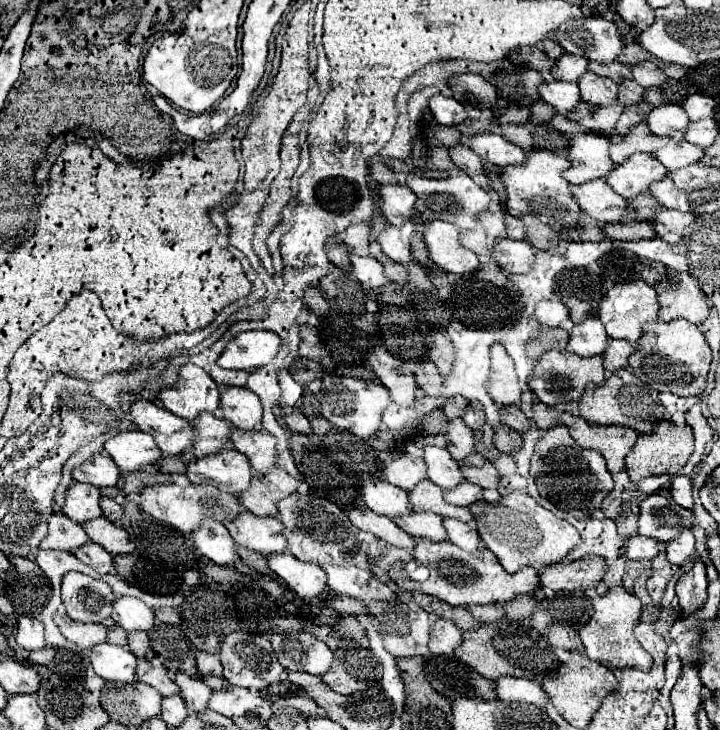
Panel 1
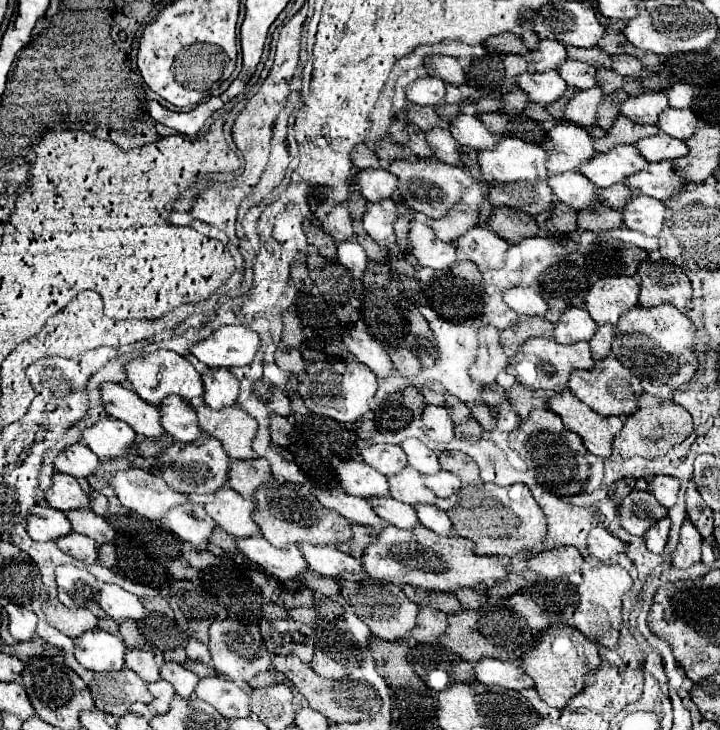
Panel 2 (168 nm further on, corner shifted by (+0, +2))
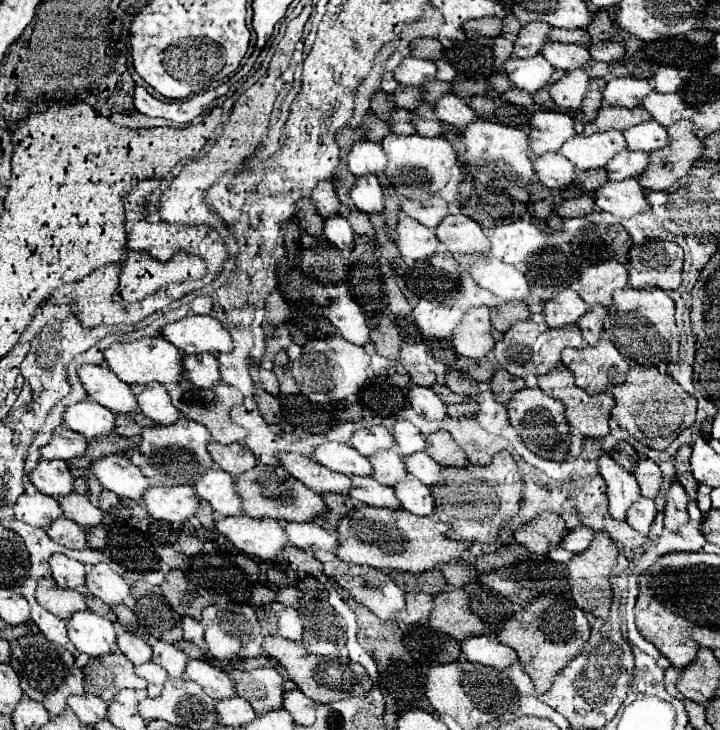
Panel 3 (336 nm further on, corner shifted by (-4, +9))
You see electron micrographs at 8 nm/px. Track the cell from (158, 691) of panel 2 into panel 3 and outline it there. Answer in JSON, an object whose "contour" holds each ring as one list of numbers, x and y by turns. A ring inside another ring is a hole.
{"contour":[[144,662,140,666,134,666,134,672,148,680,148,688,146,688,148,696,158,696,158,692,162,692,164,680,168,678,166,670,154,662]]}

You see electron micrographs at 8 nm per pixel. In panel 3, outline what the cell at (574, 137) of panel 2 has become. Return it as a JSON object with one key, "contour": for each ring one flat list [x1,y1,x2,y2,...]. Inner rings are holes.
{"contour":[[536,110,528,122,530,152,558,152,558,148,574,136,572,116,558,110]]}

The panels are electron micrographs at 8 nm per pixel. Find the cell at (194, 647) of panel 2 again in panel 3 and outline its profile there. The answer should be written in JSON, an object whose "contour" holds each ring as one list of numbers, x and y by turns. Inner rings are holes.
{"contour":[[184,616,184,618,182,618,182,630,184,630,184,640,194,642,194,644,198,644,198,646,204,644,204,632,202,632,202,626,200,626,200,622,196,622,194,618]]}

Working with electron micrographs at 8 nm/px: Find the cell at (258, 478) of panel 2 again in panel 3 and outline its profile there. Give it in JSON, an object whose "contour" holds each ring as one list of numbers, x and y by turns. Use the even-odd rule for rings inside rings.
{"contour":[[210,442,208,444,208,452,212,456,212,460,226,470,230,476,240,476,242,472,250,470,256,464,254,454,248,450,246,444,218,444,218,442]]}

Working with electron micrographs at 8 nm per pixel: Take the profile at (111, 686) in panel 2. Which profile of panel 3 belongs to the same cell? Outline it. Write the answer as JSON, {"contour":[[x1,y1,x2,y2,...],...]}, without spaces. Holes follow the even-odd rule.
{"contour":[[110,652,98,658,90,658,82,672,86,692,96,694,106,702,110,702,124,688,146,688,146,680,134,674,134,664,126,656,122,656,122,652]]}

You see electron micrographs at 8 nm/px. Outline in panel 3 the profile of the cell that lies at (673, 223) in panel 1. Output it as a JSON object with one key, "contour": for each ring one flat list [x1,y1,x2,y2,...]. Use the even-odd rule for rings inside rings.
{"contour":[[634,178,620,182,608,180,590,194,600,210,610,212,618,218,632,218,636,214,650,210,646,194,642,192,642,186]]}

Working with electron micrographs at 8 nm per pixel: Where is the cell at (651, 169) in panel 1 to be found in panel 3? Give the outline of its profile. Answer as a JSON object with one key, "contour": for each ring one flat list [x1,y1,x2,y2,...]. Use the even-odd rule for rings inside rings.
{"contour":[[606,130,590,136,578,134,566,140,558,152,564,158,568,158,578,170,588,170,588,168,606,166,606,160,610,160,614,152,620,152,624,148,626,140,622,140,622,132]]}

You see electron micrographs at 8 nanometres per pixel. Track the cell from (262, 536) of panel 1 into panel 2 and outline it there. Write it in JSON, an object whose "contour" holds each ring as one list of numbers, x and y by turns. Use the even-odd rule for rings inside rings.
{"contour":[[222,487,222,491,218,491,210,503,206,503,206,511,226,533,238,539,260,535,260,527,254,521,254,499,246,499,236,491,230,491,230,487]]}

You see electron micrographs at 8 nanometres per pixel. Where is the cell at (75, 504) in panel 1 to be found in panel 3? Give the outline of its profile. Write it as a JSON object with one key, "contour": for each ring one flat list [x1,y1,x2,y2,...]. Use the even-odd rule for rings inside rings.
{"contour":[[40,460,28,478,38,488,38,492,52,498,70,494,74,482,66,462,62,460]]}

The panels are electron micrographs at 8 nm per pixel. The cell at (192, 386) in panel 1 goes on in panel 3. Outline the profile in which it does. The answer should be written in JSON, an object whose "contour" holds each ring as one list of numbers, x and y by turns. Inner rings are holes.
{"contour":[[162,336,140,338,132,342,114,342,104,350,106,364,126,384,146,384,146,382,176,384,180,382,180,378,184,378,180,358,182,354,178,352,178,348,174,348,168,340,162,340]]}

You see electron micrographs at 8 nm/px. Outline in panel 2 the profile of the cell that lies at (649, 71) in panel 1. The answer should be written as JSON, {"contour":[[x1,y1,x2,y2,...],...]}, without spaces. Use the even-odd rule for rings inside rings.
{"contour":[[614,55,614,71,624,77,640,77,642,75,642,63,632,55]]}

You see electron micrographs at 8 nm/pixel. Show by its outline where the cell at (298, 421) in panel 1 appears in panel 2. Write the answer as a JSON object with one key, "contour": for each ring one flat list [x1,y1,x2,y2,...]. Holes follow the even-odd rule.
{"contour":[[272,389,272,393,270,393,270,401,268,401,268,407,270,407,270,411,274,411,274,413,278,413,278,415,284,415,284,417,292,415,290,399,288,399,286,393,280,391,280,389]]}

